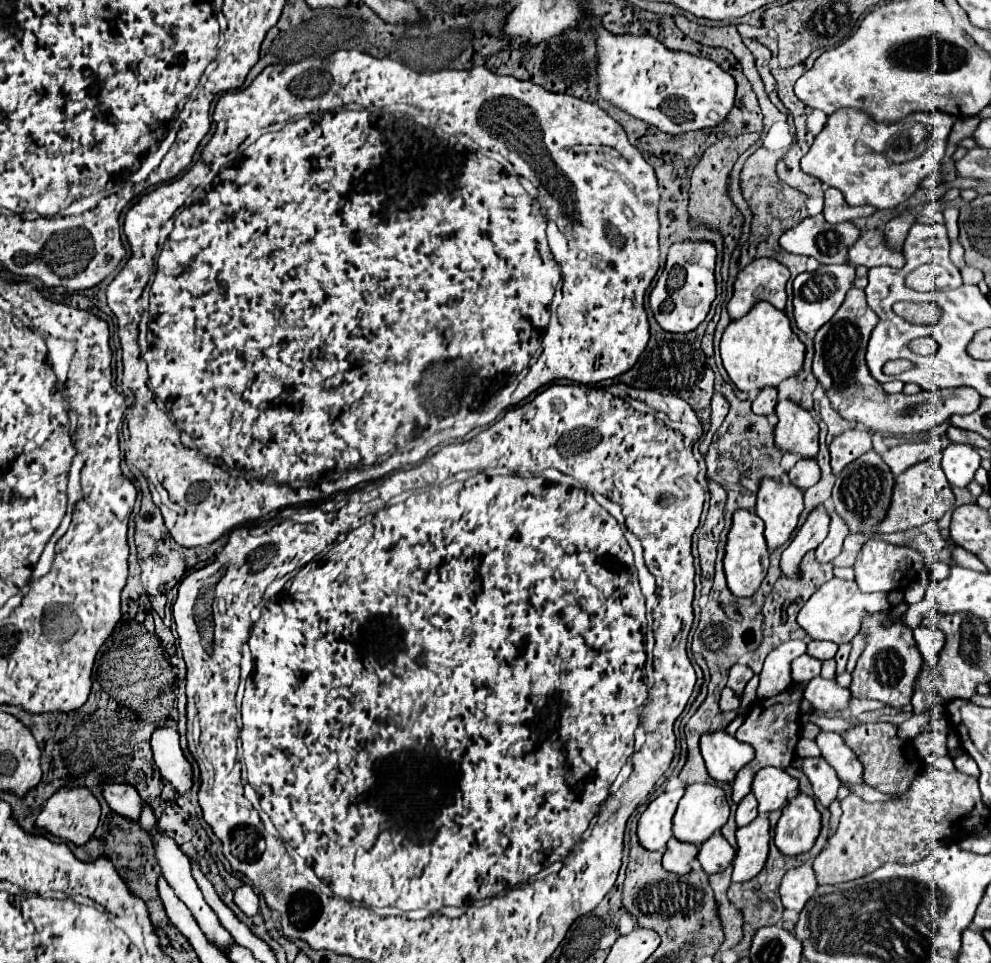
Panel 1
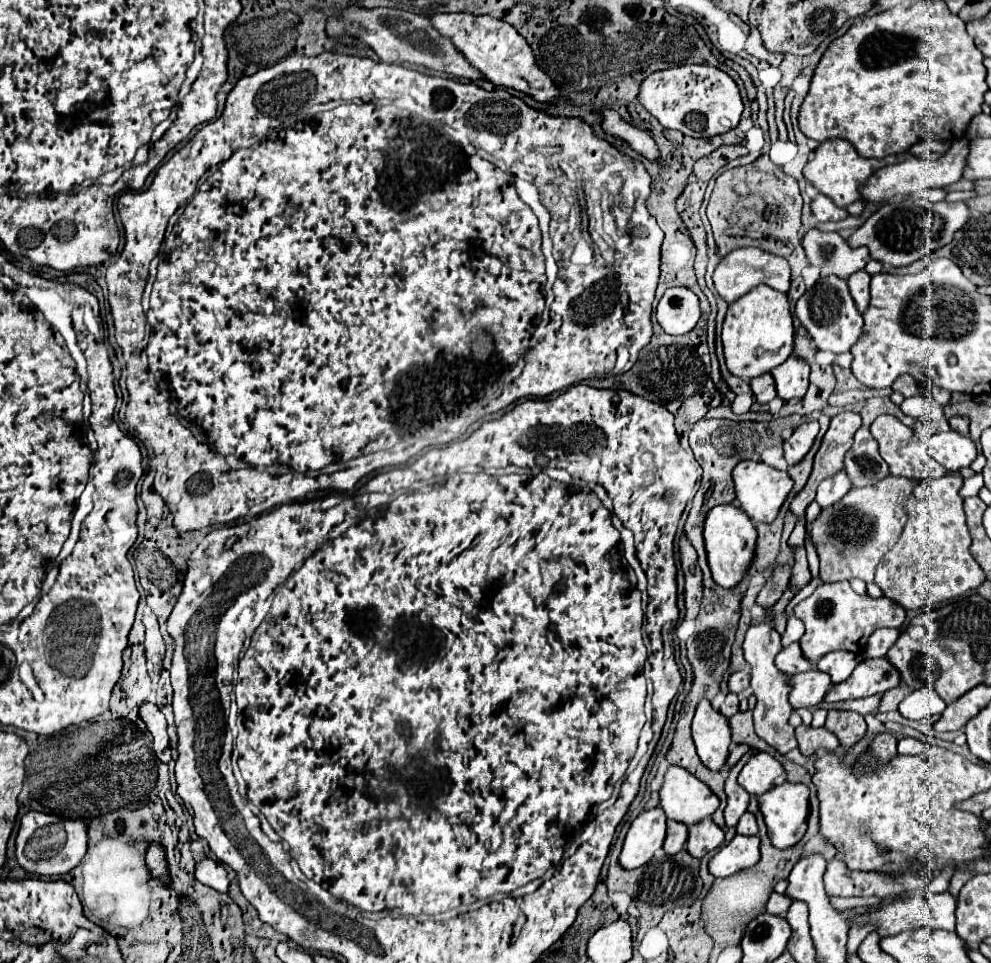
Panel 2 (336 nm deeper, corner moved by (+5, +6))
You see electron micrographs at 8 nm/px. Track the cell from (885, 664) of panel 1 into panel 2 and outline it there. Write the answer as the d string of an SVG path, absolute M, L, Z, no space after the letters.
M885 657L863 659L855 667L853 675L849 675L849 679L845 679L843 683L833 685L827 691L825 701L833 703L833 701L869 697L869 695L891 691L891 689L899 687L899 683L901 683L899 671Z

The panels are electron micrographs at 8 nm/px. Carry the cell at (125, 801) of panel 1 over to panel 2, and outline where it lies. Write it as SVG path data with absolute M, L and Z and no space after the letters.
M151 841L145 853L145 861L147 861L147 869L151 877L169 889L171 883L169 883L169 863L165 857L165 847L157 841Z

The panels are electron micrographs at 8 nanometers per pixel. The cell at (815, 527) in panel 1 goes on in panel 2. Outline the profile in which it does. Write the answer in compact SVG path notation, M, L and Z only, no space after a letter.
M767 617L765 621L751 625L747 629L745 641L743 641L743 653L745 653L745 661L751 665L751 689L753 689L753 695L757 697L757 705L753 709L755 731L773 749L777 749L781 755L785 755L797 747L793 727L787 723L787 719L793 711L793 707L789 703L789 693L791 693L793 685L791 685L791 675L779 671L773 663L773 659L777 657L777 651L781 651L781 635L773 627L773 617Z

